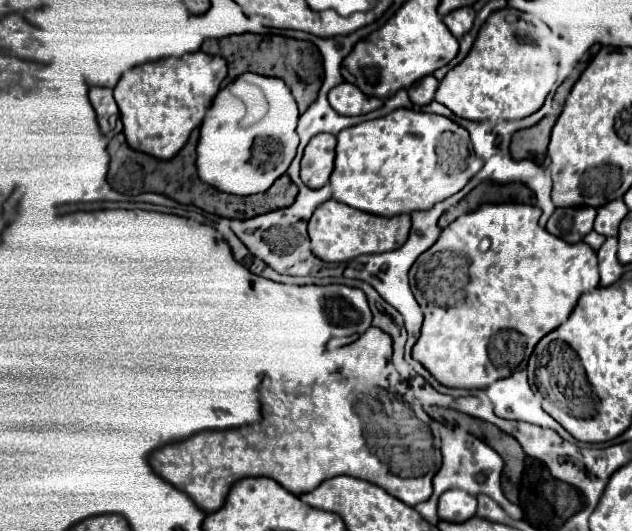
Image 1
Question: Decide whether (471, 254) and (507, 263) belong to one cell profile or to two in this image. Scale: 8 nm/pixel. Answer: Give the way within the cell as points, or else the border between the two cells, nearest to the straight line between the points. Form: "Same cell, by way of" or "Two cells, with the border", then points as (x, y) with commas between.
Same cell, by way of (488, 261)

